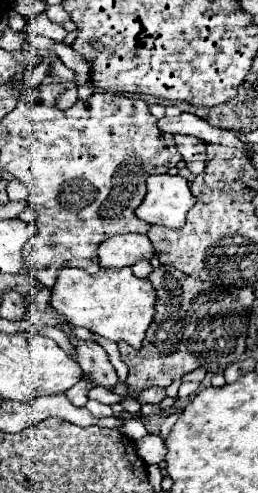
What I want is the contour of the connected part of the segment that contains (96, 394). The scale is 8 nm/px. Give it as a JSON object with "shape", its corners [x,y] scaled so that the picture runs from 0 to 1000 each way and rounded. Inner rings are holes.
{"shape":[[[376,783],[353,789],[341,797],[341,807],[349,811],[376,811],[415,822],[465,817],[477,811],[473,803],[422,803],[422,793],[415,795],[415,789],[395,783]]]}

